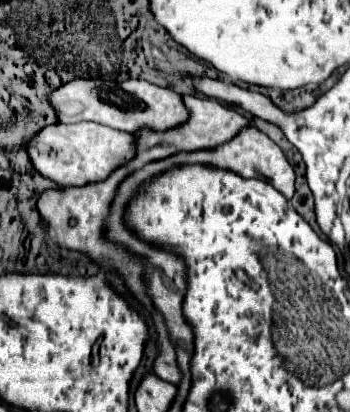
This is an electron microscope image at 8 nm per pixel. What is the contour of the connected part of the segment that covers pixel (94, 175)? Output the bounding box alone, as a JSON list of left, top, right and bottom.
[27,122,133,186]

